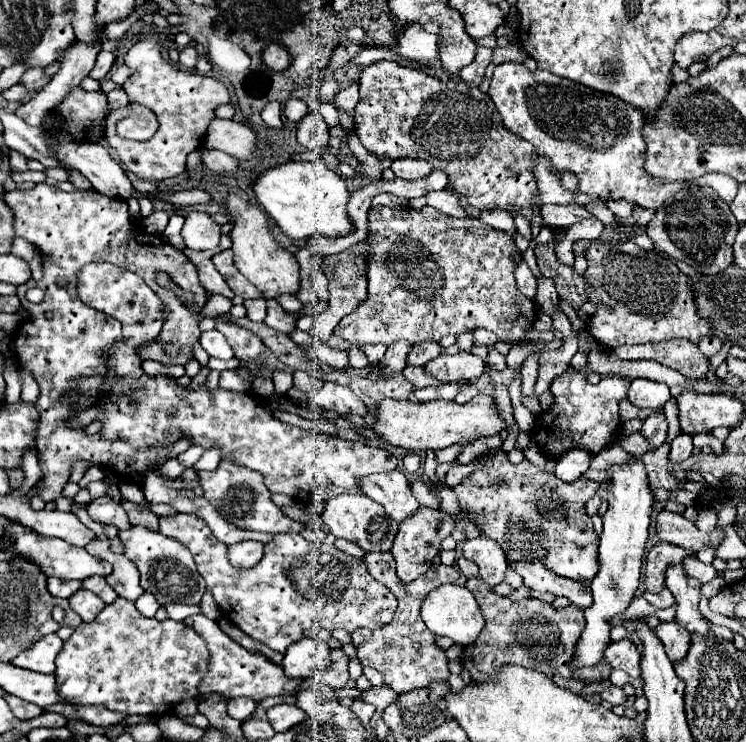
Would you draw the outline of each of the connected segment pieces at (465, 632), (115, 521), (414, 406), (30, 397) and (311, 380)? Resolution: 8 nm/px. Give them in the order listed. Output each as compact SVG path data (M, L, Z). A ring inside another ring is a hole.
M441 585L437 589L433 589L421 607L421 619L425 621L427 629L439 637L449 637L455 643L467 647L471 643L475 643L475 639L479 637L481 629L485 627L485 619L481 615L481 609L475 601L475 597L467 591L467 587L463 585Z
M99 497L99 499L91 501L87 507L87 513L89 513L89 517L93 517L97 523L103 523L103 525L115 525L117 529L131 527L125 509L119 503L111 501L109 497Z
M477 395L463 405L455 401L415 403L415 401L381 399L377 417L379 421L375 425L375 433L379 435L379 439L393 443L395 447L405 447L411 453L429 451L429 449L437 451L463 441L475 441L475 439L499 435L507 427L493 397L489 395Z
M21 371L21 400L35 403L37 397L39 397L39 385L37 385L37 381L33 379L33 375L29 371Z
M297 370L292 374L292 376L294 385L306 394L319 389L324 385L324 381L322 379L313 377L303 371Z

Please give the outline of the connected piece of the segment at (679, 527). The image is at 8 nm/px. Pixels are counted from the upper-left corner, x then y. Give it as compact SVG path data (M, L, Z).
M661 511L657 515L657 533L663 541L689 549L693 553L703 551L703 549L717 549L725 539L725 533L719 525L715 525L715 529L703 533L691 521L687 521L683 515L677 515L671 511Z

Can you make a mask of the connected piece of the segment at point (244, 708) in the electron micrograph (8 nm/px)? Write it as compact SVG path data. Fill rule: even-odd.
M245 697L229 699L227 701L227 715L237 719L237 721L243 721L243 719L247 719L255 711L255 707L257 707L257 703L251 701L251 699L245 699Z

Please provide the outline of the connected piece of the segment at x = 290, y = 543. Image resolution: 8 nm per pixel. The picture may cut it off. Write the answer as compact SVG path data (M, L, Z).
M167 515L159 517L161 533L165 537L171 537L175 541L181 541L189 553L193 555L197 563L197 571L207 583L207 589L213 593L217 605L221 607L223 615L235 623L241 631L245 631L249 637L265 643L267 647L285 653L287 647L295 641L299 641L305 631L311 627L321 627L327 631L333 629L345 629L353 633L355 629L367 627L367 629L377 629L385 623L391 621L395 609L397 609L397 599L393 593L387 591L387 587L379 581L375 581L363 559L355 559L343 551L339 551L333 543L309 543L303 539L303 535L289 535L289 533L279 533L275 535L267 545L265 545L265 555L263 559L251 567L251 571L237 571L229 559L227 559L227 545L221 543L217 537L211 535L209 527L195 515Z

